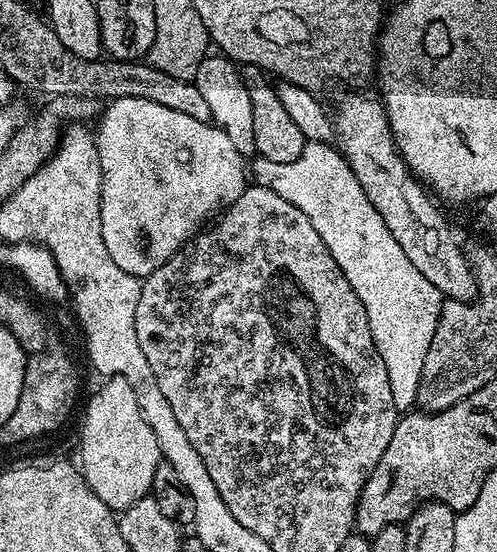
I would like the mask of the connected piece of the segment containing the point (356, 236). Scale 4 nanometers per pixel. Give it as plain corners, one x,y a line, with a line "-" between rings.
311,140
305,143
293,162
271,162
271,158
258,155
254,155
252,159
252,183
279,194
279,198
287,198
291,206
303,210
303,214
311,218
311,226
319,230
319,238
323,238
327,250
331,250
331,258
335,258
339,270
347,278
347,282
351,282
355,294
359,294
359,302
363,302
367,310
373,341
383,358
383,366
387,366
391,394
404,398
408,392
409,395
416,393
431,338
435,338
435,326
443,303
441,292
435,290
435,286
431,286
431,282
427,282
427,278
423,278
423,274
419,274
415,266
411,266
407,254
403,254
399,242
391,238
391,230
387,230
383,218
379,218
379,210
371,206
367,194
363,194
363,186
359,186
355,174
336,147
330,143
320,144

